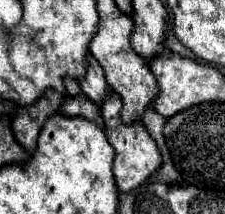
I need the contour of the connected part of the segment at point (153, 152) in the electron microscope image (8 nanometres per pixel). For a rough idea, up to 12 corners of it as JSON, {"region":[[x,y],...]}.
{"region":[[121,98],[101,106],[115,148],[113,174],[125,194],[161,168],[161,152],[141,122],[121,122]]}

